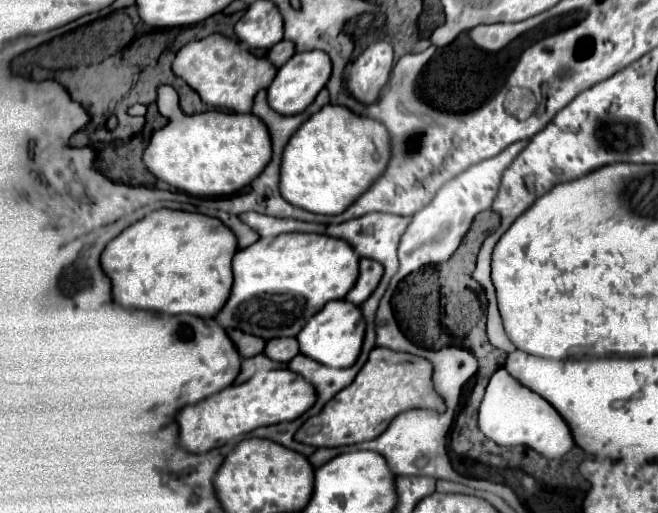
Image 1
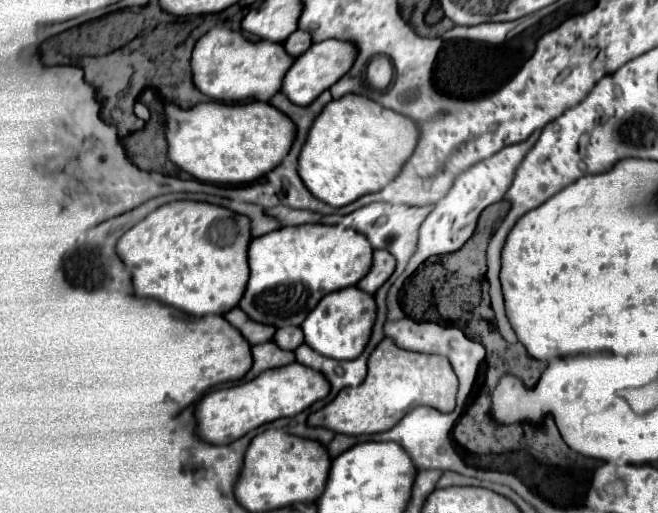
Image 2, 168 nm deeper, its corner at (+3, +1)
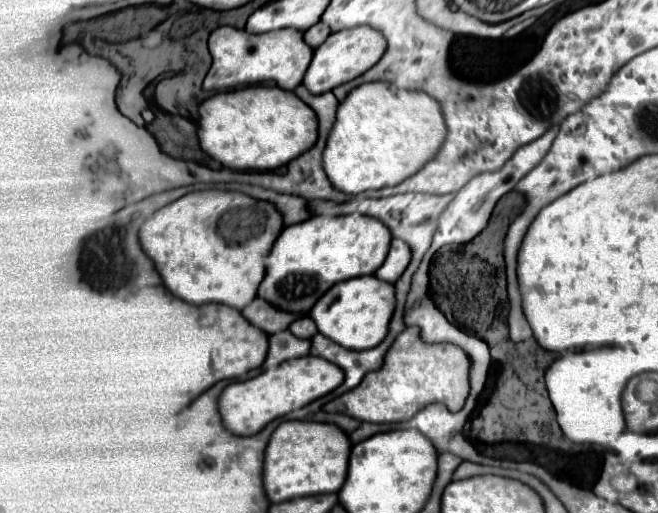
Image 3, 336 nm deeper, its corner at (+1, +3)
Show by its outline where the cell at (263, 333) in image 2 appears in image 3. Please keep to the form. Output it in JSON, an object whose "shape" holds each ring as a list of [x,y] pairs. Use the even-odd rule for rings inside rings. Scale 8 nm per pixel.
{"shape":[[[255,298],[249,306],[245,306],[241,310],[241,314],[259,330],[263,330],[265,334],[275,334],[281,332],[285,328],[289,328],[289,324],[297,318],[295,314],[287,314],[287,312],[279,312],[273,306],[269,306],[265,300]]]}

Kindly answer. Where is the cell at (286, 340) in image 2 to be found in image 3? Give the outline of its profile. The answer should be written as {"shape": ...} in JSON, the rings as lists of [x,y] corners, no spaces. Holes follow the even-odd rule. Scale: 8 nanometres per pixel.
{"shape":[[[301,316],[301,318],[297,318],[297,320],[289,326],[289,332],[291,332],[293,336],[297,336],[297,338],[311,338],[311,336],[317,332],[317,328],[315,328],[315,324],[311,322],[309,316]]]}

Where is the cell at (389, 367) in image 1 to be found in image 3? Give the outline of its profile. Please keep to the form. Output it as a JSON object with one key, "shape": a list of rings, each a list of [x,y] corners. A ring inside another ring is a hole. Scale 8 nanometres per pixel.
{"shape":[[[415,326],[405,328],[395,338],[391,348],[387,350],[383,366],[379,370],[369,372],[357,388],[353,388],[353,390],[345,392],[343,396],[331,400],[325,406],[325,412],[341,412],[341,414],[347,414],[355,420],[371,422],[371,424],[393,424],[393,422],[409,420],[417,410],[421,410],[423,406],[433,404],[433,402],[445,404],[451,412],[461,410],[467,396],[469,396],[469,360],[467,360],[465,352],[453,344],[425,344],[419,340],[421,340],[419,328],[415,328]]]}

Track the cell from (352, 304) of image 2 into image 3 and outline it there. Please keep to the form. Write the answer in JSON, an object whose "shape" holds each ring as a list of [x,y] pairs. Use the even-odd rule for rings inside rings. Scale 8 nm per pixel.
{"shape":[[[359,276],[345,282],[337,282],[319,298],[311,310],[311,320],[317,330],[347,350],[367,350],[377,346],[385,334],[395,308],[393,284],[381,282],[375,276]]]}

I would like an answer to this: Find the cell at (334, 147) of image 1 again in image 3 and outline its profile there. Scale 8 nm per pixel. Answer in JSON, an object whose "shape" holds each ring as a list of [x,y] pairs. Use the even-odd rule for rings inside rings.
{"shape":[[[387,82],[361,84],[355,90],[351,90],[347,98],[337,106],[337,116],[323,150],[323,170],[331,186],[335,186],[335,190],[343,194],[361,194],[367,190],[379,190],[387,184],[397,186],[405,178],[413,176],[425,162],[429,162],[435,156],[445,138],[445,132],[447,128],[443,124],[441,108],[425,92],[399,90],[397,86]]]}

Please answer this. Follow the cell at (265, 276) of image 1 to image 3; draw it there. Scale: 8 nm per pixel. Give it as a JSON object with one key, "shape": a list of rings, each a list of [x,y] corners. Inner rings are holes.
{"shape":[[[313,216],[281,230],[269,250],[265,278],[257,296],[291,314],[307,314],[337,282],[373,274],[385,260],[391,234],[385,224],[369,216]]]}

